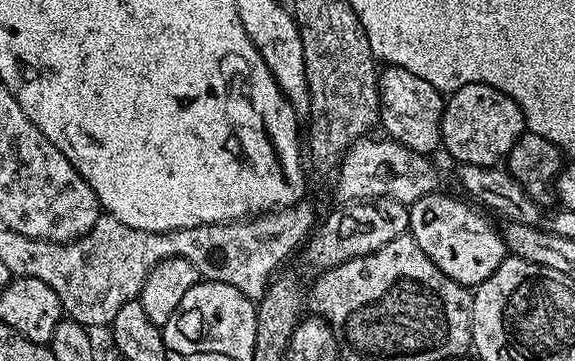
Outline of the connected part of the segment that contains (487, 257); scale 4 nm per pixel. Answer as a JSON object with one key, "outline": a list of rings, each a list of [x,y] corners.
{"outline":[[[432,191],[409,205],[409,235],[413,236],[420,250],[432,258],[432,262],[448,274],[448,278],[467,286],[482,284],[508,255],[502,233],[481,216],[483,213],[473,203],[457,200],[454,196],[441,196],[440,193]]]}

